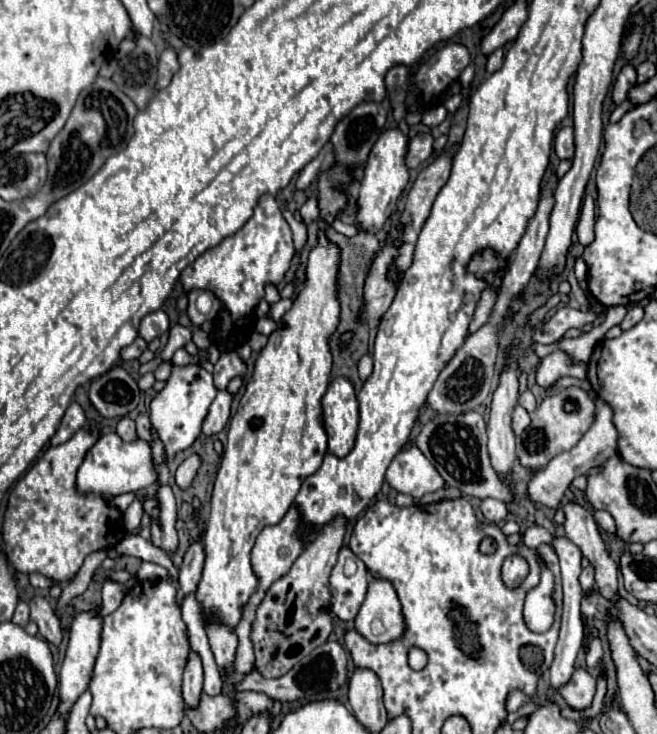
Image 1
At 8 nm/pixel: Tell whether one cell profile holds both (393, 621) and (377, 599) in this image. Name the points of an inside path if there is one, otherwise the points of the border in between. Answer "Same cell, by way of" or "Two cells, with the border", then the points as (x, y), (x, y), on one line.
Same cell, by way of (385, 611)

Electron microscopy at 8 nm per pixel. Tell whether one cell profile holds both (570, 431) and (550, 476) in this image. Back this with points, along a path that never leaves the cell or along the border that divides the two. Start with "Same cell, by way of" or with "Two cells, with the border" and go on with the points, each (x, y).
Two cells, with the border (532, 472), (545, 469), (553, 457), (569, 451), (569, 449), (577, 445), (595, 420), (596, 407), (594, 400)

